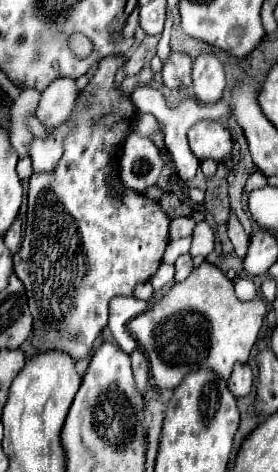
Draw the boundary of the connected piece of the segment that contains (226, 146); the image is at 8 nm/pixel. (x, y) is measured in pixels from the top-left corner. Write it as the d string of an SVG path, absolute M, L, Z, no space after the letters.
M198 121L190 131L188 131L188 143L192 153L204 161L204 159L214 159L218 163L226 161L232 151L232 137L228 129L220 121Z

